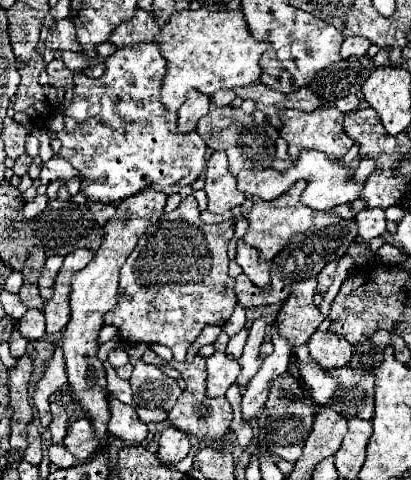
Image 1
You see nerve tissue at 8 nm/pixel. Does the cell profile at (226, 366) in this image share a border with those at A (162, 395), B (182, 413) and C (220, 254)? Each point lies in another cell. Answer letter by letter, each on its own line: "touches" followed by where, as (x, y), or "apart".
A: apart
B: touches (205, 384)
C: apart

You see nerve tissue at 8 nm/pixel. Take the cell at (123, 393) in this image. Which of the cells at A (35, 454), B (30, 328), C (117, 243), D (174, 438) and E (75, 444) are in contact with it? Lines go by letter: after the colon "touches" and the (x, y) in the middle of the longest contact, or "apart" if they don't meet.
A: apart
B: apart
C: touches (106, 380)
D: apart
E: apart

